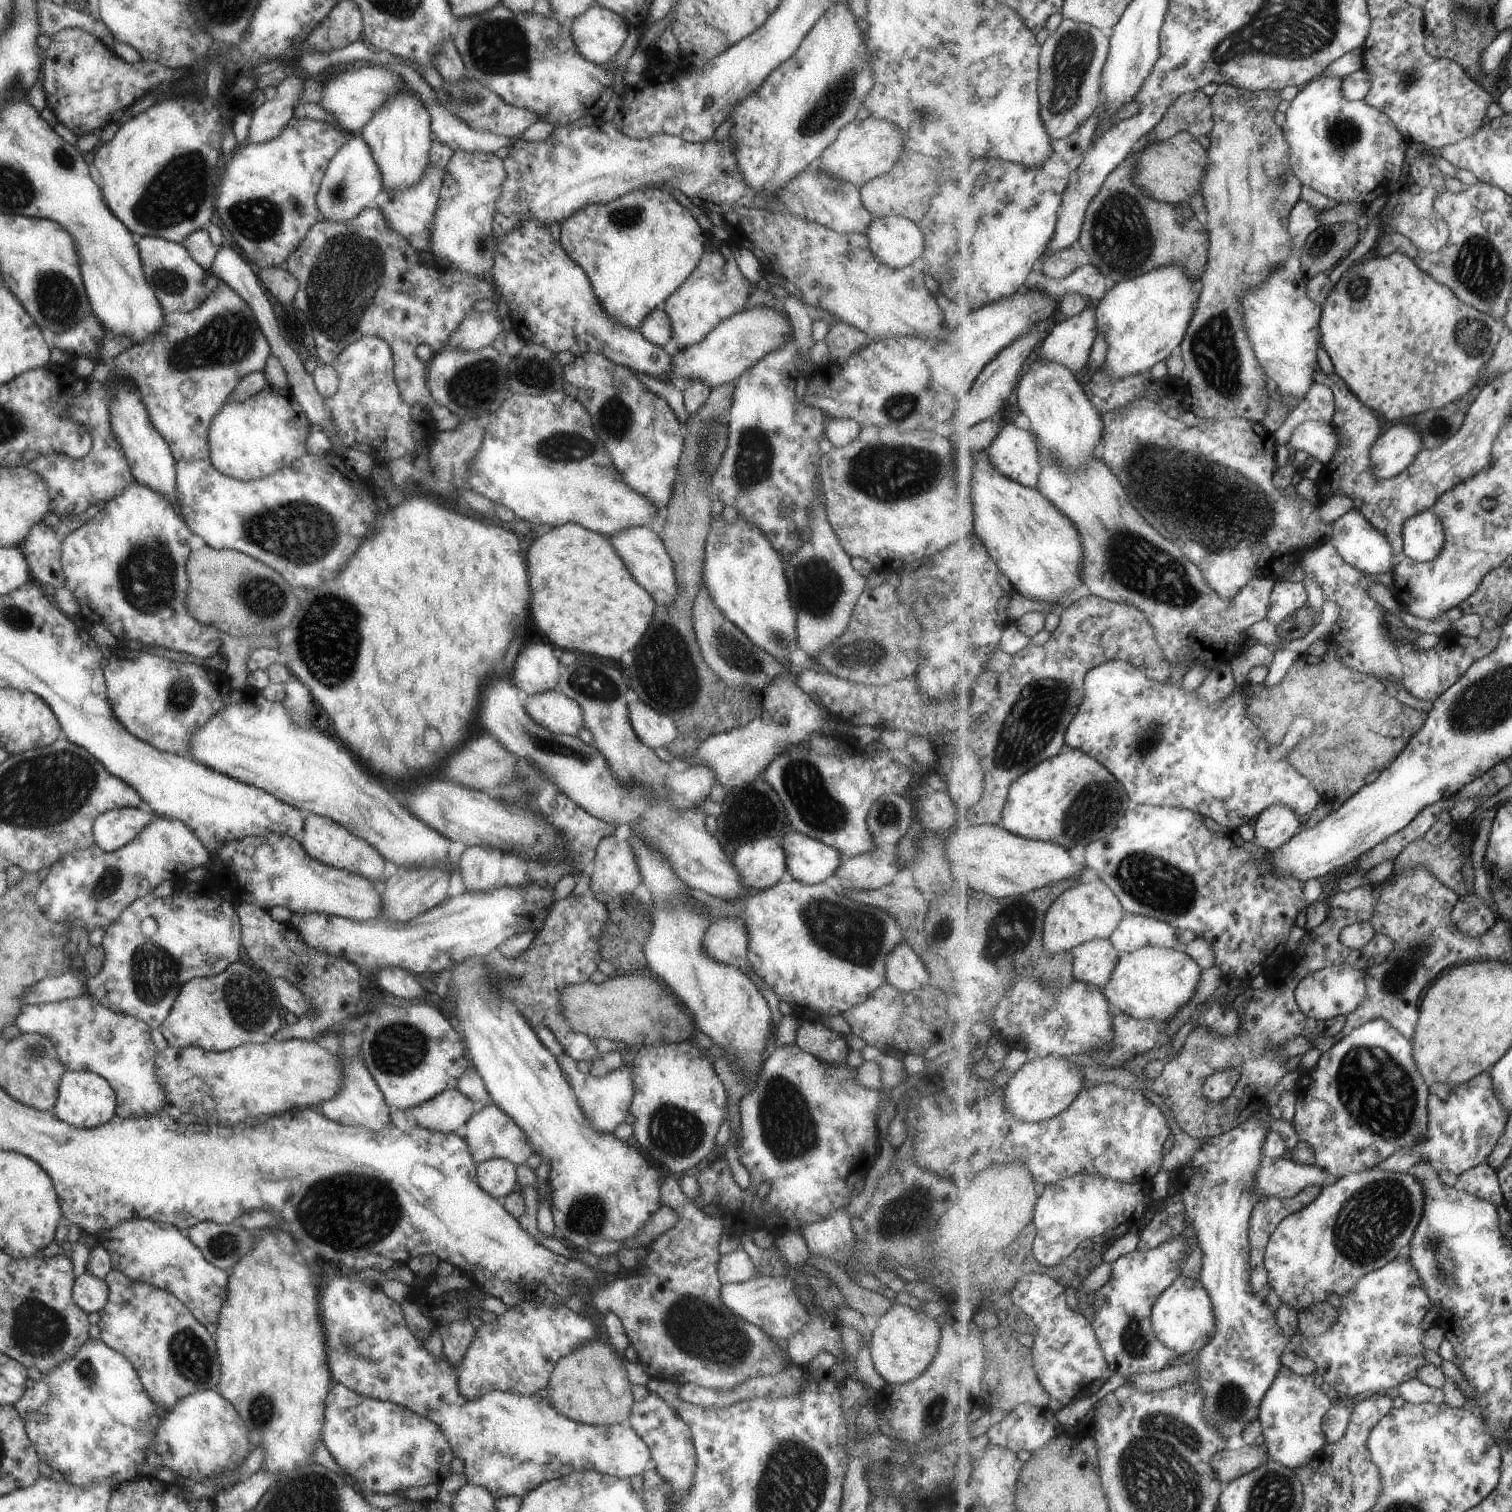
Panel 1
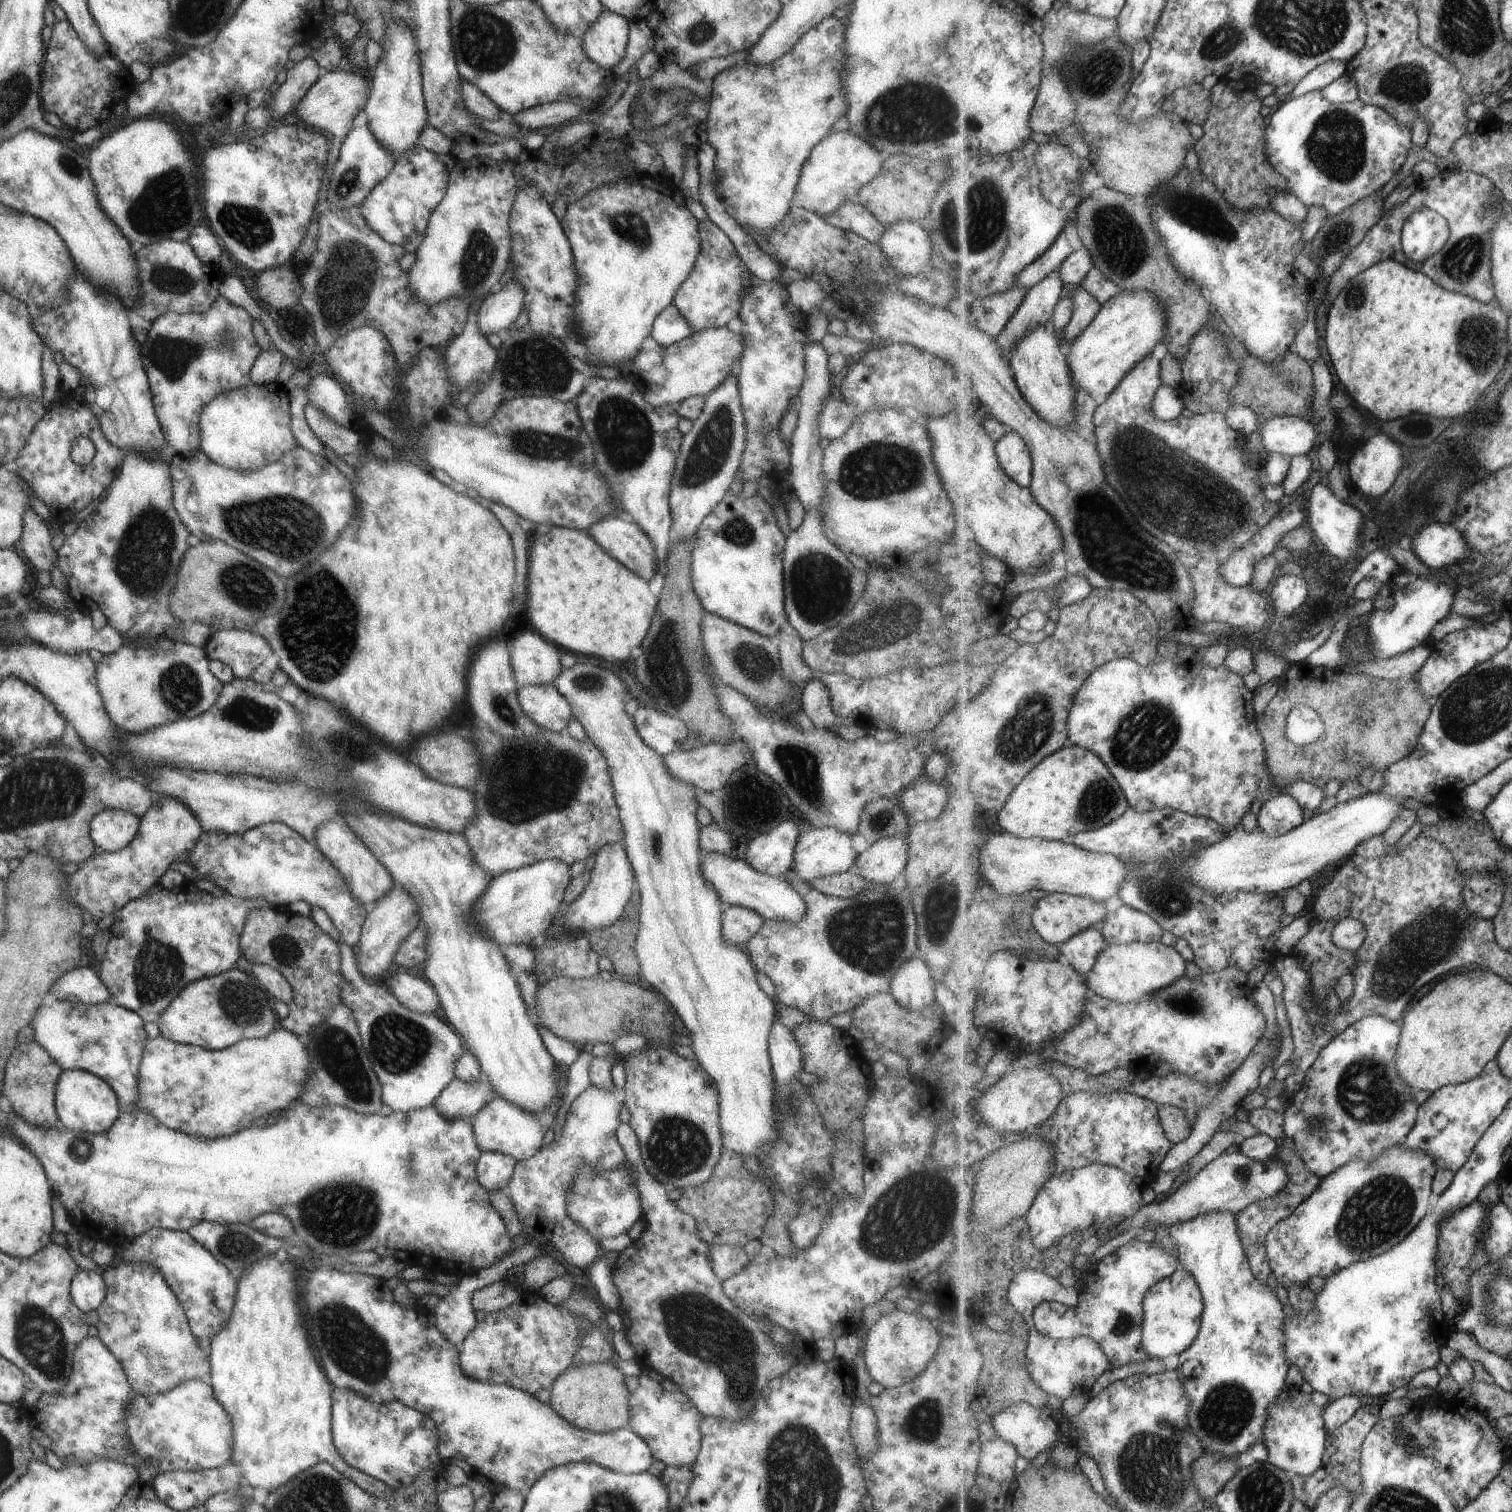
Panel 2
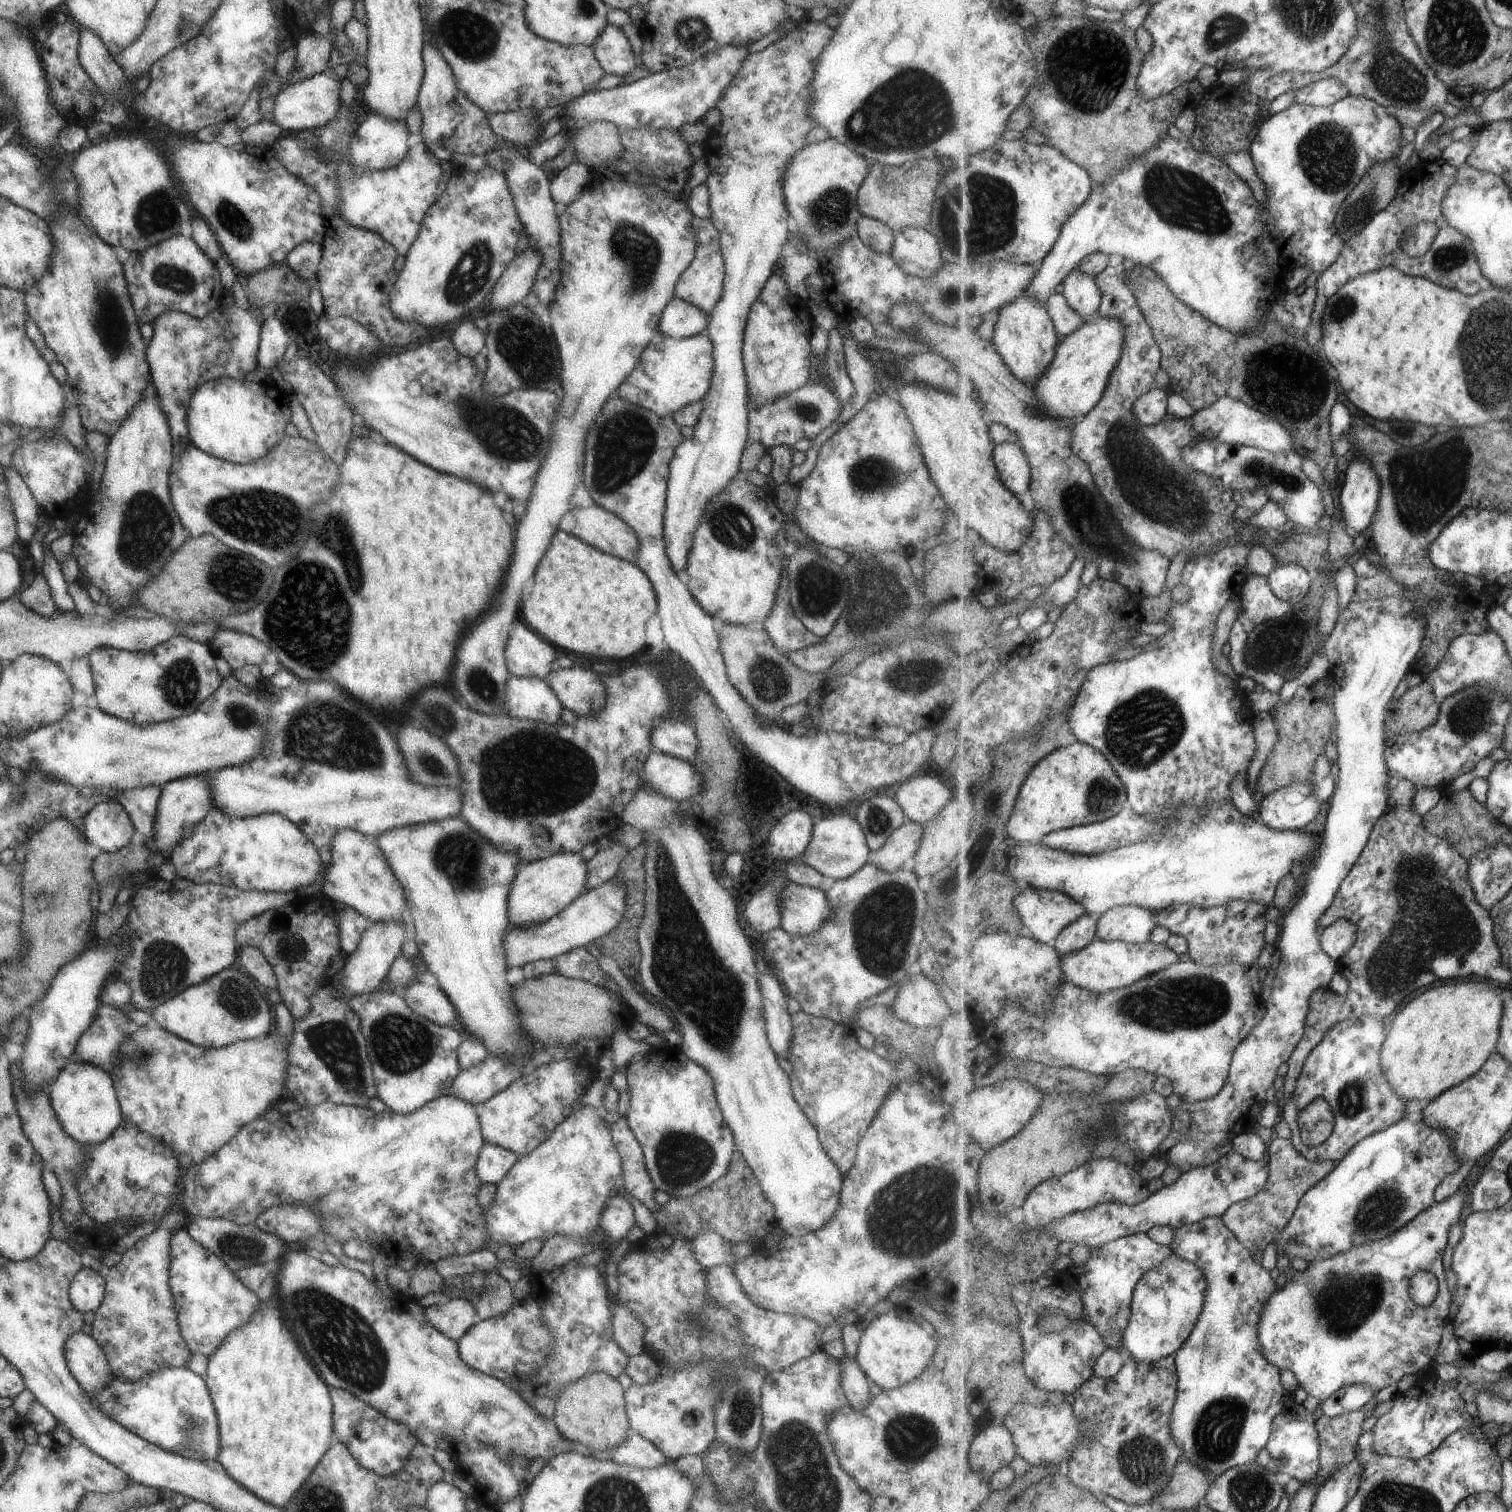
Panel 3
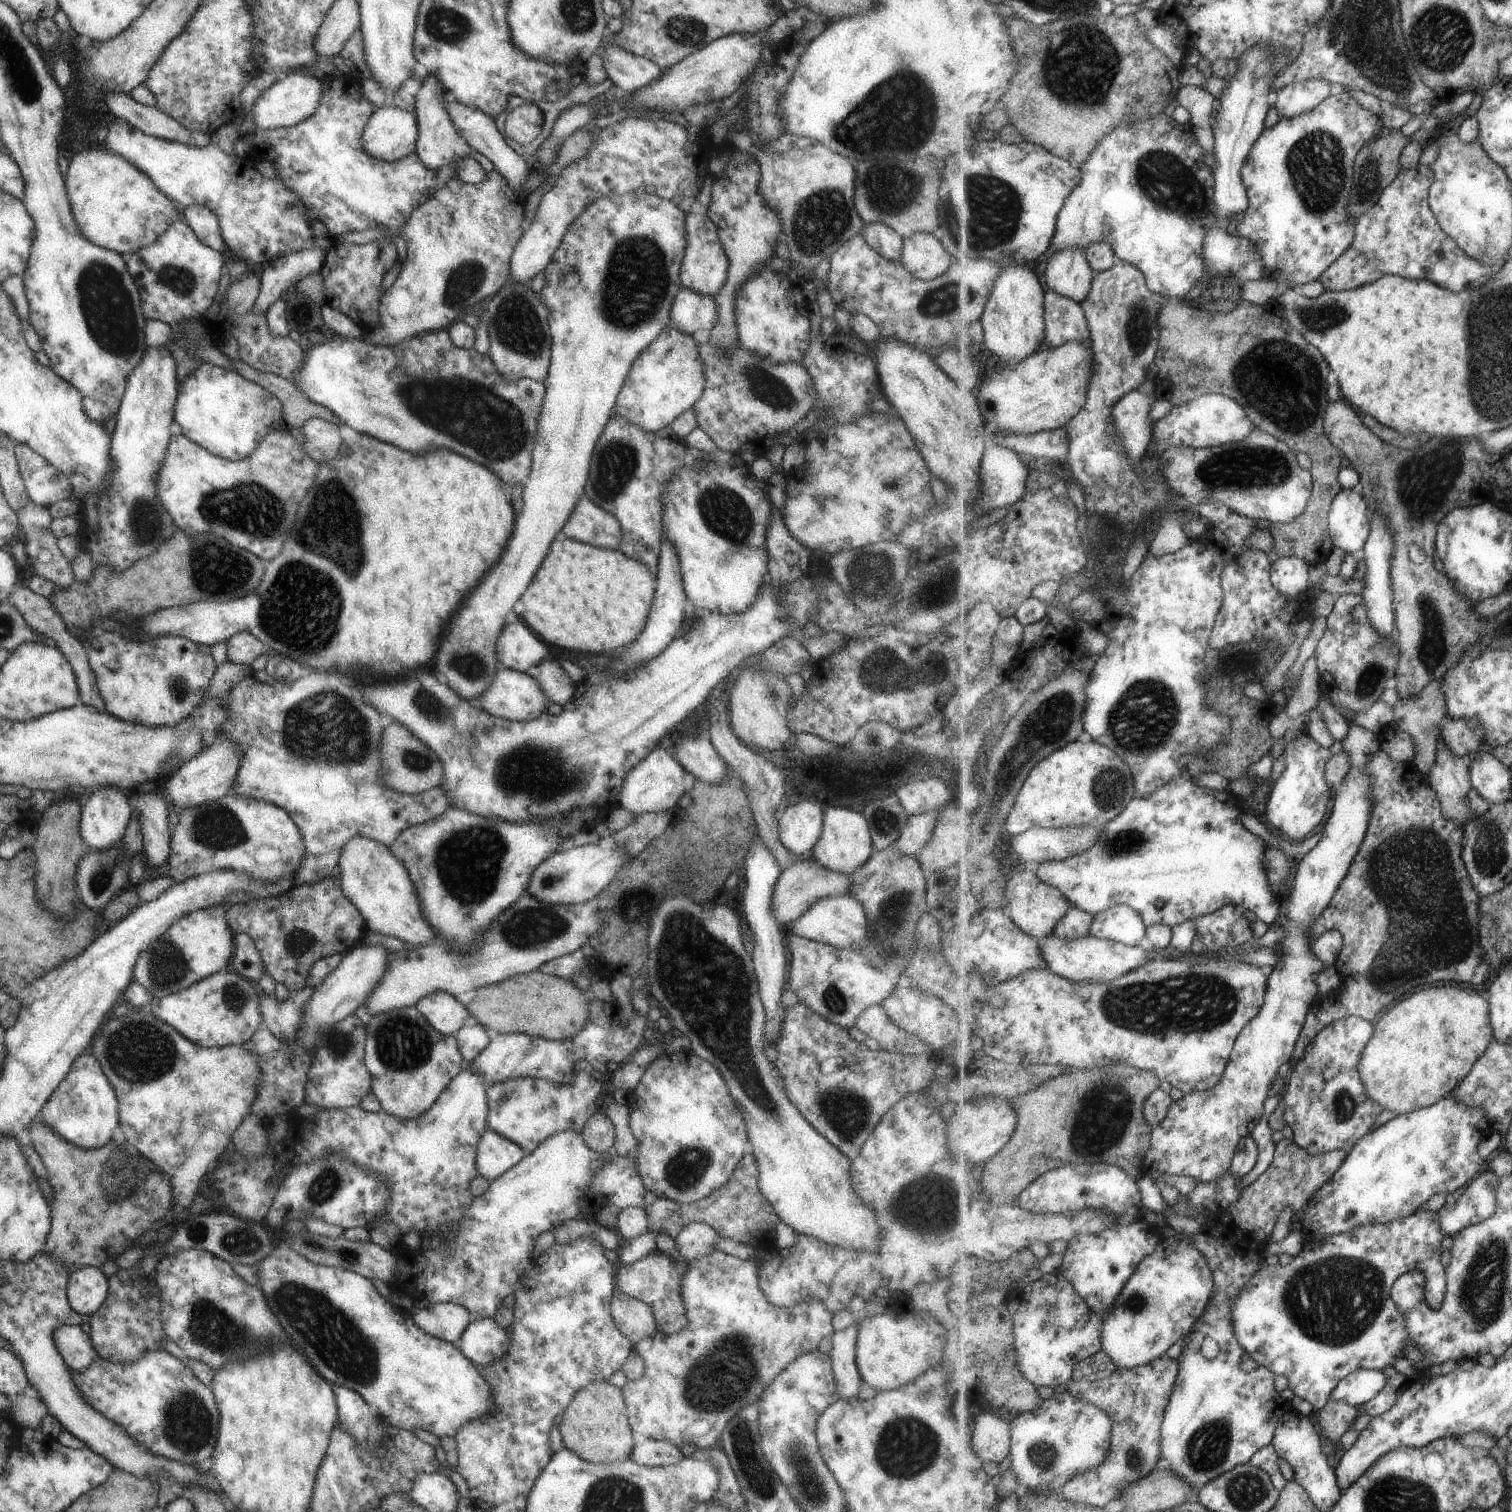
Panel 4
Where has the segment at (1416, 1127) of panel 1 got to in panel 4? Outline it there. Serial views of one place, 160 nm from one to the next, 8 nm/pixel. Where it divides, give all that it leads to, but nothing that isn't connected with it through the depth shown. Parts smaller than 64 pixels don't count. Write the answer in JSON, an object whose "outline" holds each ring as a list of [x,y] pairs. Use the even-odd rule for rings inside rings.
{"outline":[[[1351,1015],[1336,1020],[1317,1034],[1307,1047],[1304,1058],[1297,1062],[1282,1096],[1283,1119],[1292,1129],[1292,1139],[1297,1146],[1304,1148],[1308,1155],[1322,1155],[1337,1149],[1350,1153],[1359,1140],[1375,1129],[1380,1114],[1385,1111],[1383,1105],[1369,1096],[1359,1068],[1363,1051],[1375,1036],[1375,1031],[1371,1021],[1360,1016]]]}

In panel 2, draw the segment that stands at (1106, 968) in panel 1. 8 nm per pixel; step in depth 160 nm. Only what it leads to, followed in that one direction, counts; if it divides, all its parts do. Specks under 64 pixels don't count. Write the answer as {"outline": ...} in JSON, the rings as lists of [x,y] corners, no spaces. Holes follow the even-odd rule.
{"outline":[[[1100,927],[1087,928],[1081,934],[1077,934],[1071,940],[1057,946],[1058,958],[1063,964],[1069,964],[1085,975],[1089,970],[1093,970],[1101,952],[1107,946],[1108,943],[1100,931]]]}

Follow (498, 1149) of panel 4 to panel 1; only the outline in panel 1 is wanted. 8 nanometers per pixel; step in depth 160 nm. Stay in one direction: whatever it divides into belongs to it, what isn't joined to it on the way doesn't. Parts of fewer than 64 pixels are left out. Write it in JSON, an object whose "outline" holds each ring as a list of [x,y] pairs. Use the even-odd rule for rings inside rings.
{"outline":[[[487,1159],[476,1164],[479,1188],[498,1200],[517,1189],[516,1166],[505,1159]]]}

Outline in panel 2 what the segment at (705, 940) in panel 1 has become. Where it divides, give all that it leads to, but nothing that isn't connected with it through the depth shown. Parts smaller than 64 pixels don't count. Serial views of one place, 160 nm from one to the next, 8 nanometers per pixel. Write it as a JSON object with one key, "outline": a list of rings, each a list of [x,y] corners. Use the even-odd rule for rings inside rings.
{"outline":[[[729,905],[721,916],[721,936],[733,946],[741,948],[761,928],[763,918],[747,908]]]}

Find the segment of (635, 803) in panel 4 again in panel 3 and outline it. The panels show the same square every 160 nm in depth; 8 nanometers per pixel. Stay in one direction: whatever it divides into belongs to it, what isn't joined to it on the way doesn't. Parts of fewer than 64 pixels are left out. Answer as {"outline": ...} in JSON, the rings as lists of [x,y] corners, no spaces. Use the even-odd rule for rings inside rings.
{"outline":[[[657,752],[646,756],[640,780],[641,786],[679,803],[690,797],[699,798],[703,778],[690,761]]]}

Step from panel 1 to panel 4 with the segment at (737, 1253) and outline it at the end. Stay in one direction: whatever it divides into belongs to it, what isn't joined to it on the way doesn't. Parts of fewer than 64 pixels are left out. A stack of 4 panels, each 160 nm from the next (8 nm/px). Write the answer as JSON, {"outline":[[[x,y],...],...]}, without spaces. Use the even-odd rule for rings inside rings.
{"outline":[[[687,1223],[674,1236],[674,1243],[679,1254],[686,1259],[703,1257],[713,1251],[713,1244],[718,1234],[705,1223]]]}

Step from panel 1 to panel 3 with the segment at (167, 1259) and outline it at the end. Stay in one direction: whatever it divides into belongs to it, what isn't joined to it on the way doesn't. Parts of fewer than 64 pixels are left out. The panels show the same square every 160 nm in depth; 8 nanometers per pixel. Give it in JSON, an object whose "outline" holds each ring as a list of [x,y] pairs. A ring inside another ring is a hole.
{"outline":[[[185,1227],[177,1228],[170,1236],[168,1255],[168,1287],[174,1300],[181,1336],[192,1354],[199,1353],[208,1358],[224,1336],[250,1319],[261,1302],[220,1258],[190,1240]]]}

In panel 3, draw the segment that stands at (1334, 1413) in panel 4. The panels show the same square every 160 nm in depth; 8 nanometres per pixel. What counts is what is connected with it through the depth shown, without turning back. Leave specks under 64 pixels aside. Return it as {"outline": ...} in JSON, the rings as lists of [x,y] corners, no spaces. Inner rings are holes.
{"outline":[[[1359,1409],[1340,1417],[1328,1417],[1323,1414],[1319,1418],[1318,1429],[1322,1442],[1321,1468],[1313,1482],[1325,1482],[1354,1462],[1359,1441],[1366,1435],[1363,1431],[1363,1422],[1367,1417],[1369,1410]]]}

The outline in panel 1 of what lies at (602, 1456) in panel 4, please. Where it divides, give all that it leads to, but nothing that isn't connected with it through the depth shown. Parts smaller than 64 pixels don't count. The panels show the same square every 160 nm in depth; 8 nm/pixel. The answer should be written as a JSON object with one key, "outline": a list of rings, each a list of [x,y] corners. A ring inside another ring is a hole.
{"outline":[[[591,1339],[557,1360],[544,1388],[553,1410],[561,1416],[588,1425],[619,1425],[634,1401],[630,1385],[622,1358],[605,1342]]]}

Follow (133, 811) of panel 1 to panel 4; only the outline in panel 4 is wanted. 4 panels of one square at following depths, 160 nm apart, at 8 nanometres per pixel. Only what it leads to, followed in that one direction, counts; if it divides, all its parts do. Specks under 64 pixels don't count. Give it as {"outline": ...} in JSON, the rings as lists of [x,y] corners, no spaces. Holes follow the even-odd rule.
{"outline":[[[115,788],[89,791],[80,807],[78,829],[85,846],[105,851],[119,843],[132,816],[127,798]]]}

